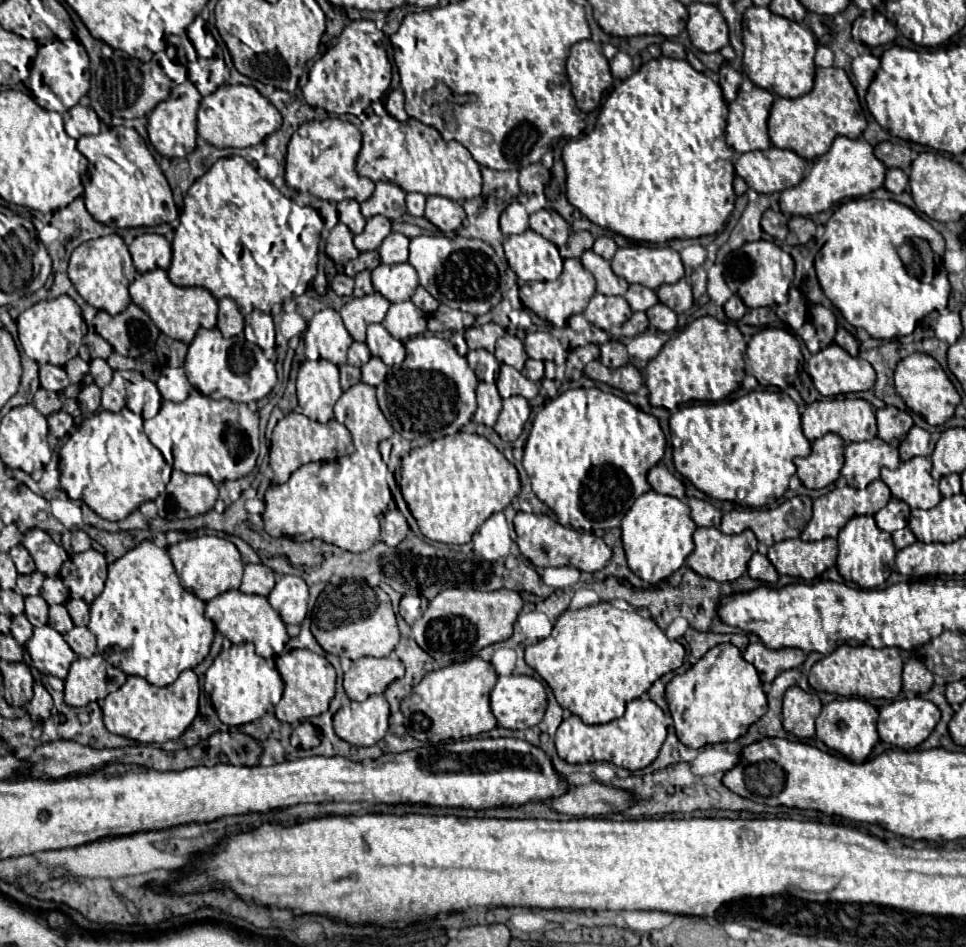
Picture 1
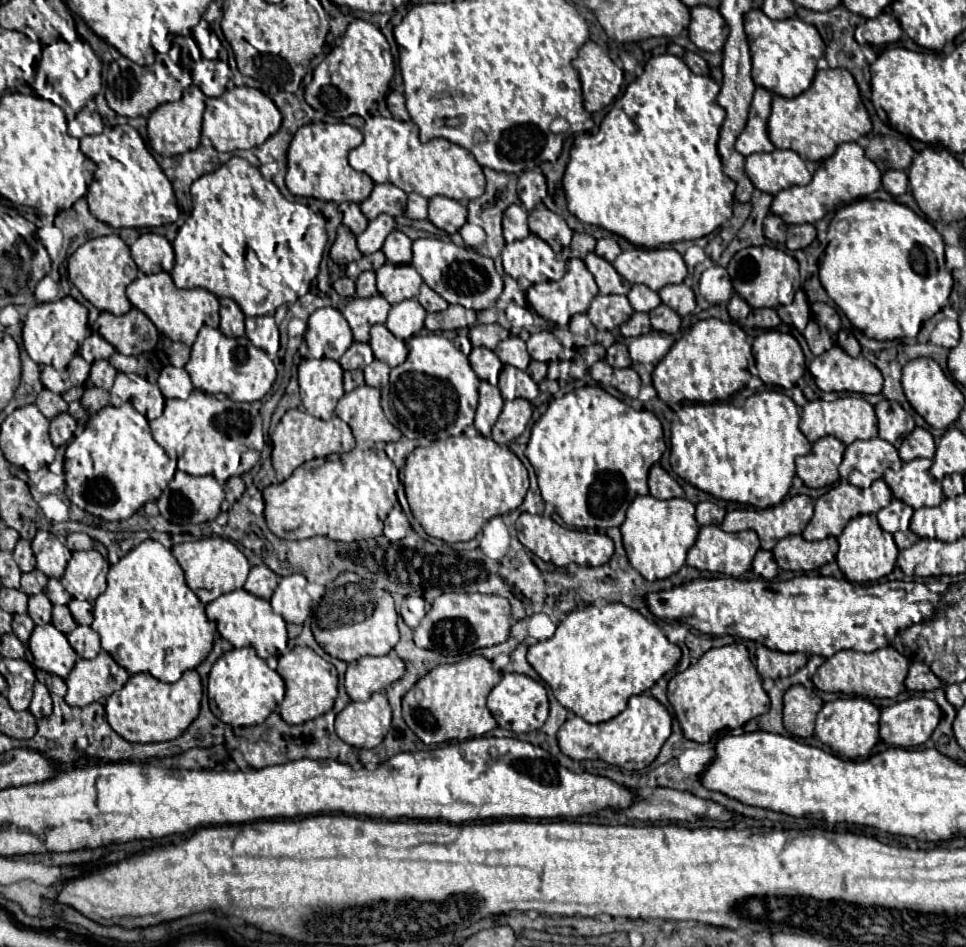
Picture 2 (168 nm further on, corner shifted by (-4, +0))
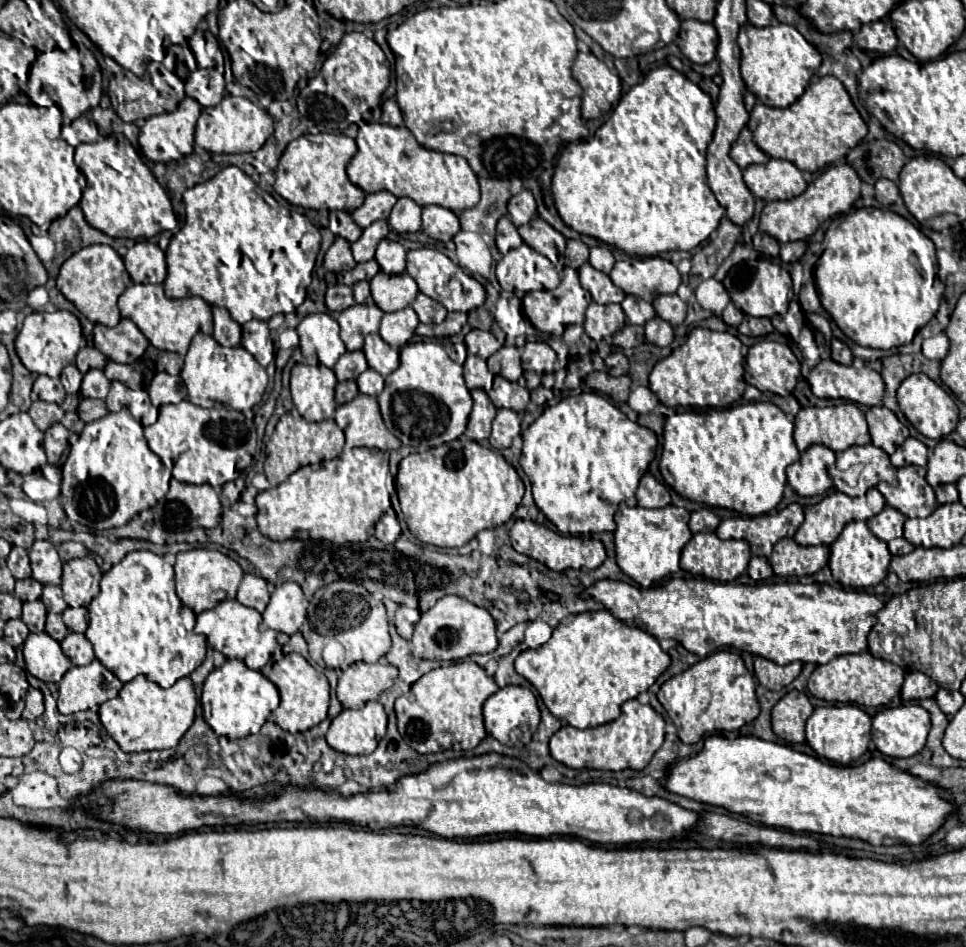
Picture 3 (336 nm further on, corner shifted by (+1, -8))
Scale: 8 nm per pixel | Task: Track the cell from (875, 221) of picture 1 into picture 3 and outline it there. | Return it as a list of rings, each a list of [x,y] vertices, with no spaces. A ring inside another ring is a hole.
[[[860,208],[846,216],[838,216],[832,220],[822,244],[825,248],[814,272],[820,302],[838,328],[856,344],[880,350],[904,346],[939,309],[945,285],[936,278],[932,268],[926,268],[926,272],[918,270],[920,261],[925,261],[928,266],[936,263],[935,245],[912,222],[892,210]]]

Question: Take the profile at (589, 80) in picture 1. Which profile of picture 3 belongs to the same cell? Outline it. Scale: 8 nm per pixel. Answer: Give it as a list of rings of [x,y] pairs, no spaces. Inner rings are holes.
[[[578,52],[572,66],[572,76],[578,80],[578,84],[584,90],[582,118],[586,120],[608,114],[620,100],[622,94],[620,76],[614,74],[594,54]]]

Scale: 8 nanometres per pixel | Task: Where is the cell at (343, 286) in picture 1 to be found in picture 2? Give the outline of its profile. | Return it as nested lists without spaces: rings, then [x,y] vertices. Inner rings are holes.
[[[343,276],[343,278],[335,280],[333,288],[337,290],[337,294],[339,294],[339,296],[345,296],[345,298],[353,298],[353,296],[355,296],[355,282],[353,282],[353,280],[349,280],[347,276]]]

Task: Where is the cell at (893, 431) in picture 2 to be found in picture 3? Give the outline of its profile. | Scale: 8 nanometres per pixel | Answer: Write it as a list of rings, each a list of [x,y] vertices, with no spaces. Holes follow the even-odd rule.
[[[874,406],[866,412],[872,444],[882,448],[886,454],[894,454],[896,448],[910,436],[908,428],[896,418],[886,406]]]

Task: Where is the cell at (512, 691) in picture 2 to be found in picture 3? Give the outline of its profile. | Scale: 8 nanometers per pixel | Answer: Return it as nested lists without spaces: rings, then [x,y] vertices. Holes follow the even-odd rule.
[[[504,686],[484,702],[484,726],[500,744],[510,746],[510,730],[520,728],[528,744],[540,722],[536,696],[524,686]]]

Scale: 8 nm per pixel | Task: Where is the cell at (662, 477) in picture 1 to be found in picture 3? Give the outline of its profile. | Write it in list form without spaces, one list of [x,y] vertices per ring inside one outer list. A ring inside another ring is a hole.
[[[646,472],[636,490],[638,506],[644,508],[664,508],[670,504],[670,494],[664,484],[660,484],[650,472]]]

